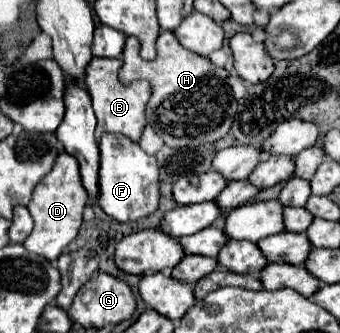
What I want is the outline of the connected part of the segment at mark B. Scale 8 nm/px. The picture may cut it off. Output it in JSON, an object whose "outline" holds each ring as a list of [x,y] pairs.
{"outline":[[[91,58],[91,62],[85,68],[85,86],[93,98],[93,110],[97,116],[95,136],[99,138],[105,132],[117,132],[137,142],[145,128],[145,104],[151,96],[151,88],[147,86],[145,80],[139,80],[129,86],[121,84],[117,78],[119,68],[121,60],[117,58]]]}

